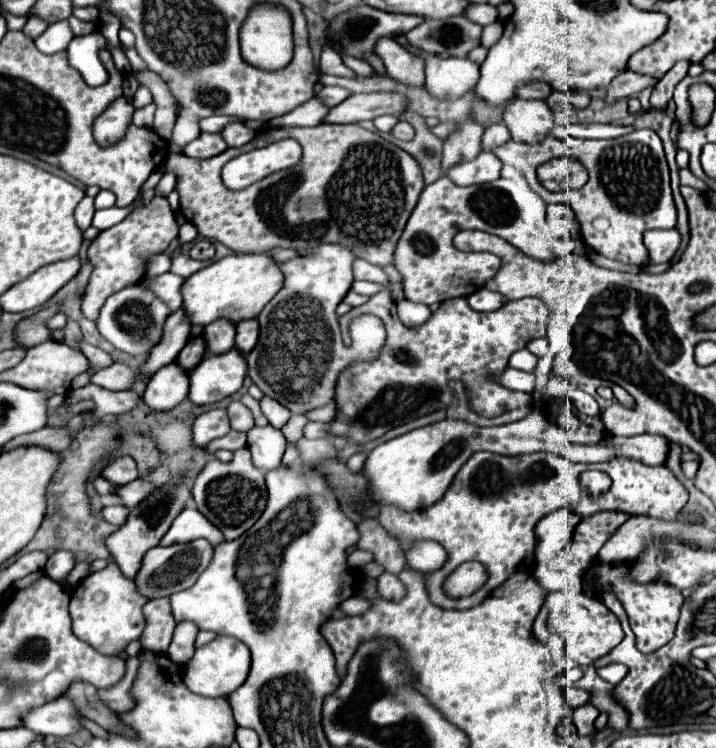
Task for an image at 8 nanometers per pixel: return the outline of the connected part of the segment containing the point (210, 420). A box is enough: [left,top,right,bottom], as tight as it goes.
[193,408,229,448]

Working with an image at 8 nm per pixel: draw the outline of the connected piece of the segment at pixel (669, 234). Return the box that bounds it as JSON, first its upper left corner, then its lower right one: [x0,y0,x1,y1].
[643,228,681,264]

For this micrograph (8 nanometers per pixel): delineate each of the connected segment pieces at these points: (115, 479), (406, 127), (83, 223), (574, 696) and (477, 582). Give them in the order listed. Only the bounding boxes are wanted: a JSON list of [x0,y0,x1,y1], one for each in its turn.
[[103,456,139,486],[391,120,415,140],[75,196,95,232],[565,688,591,708],[445,562,487,598]]

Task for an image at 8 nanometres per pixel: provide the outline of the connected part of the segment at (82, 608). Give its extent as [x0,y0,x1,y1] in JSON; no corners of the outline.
[69,562,149,656]

